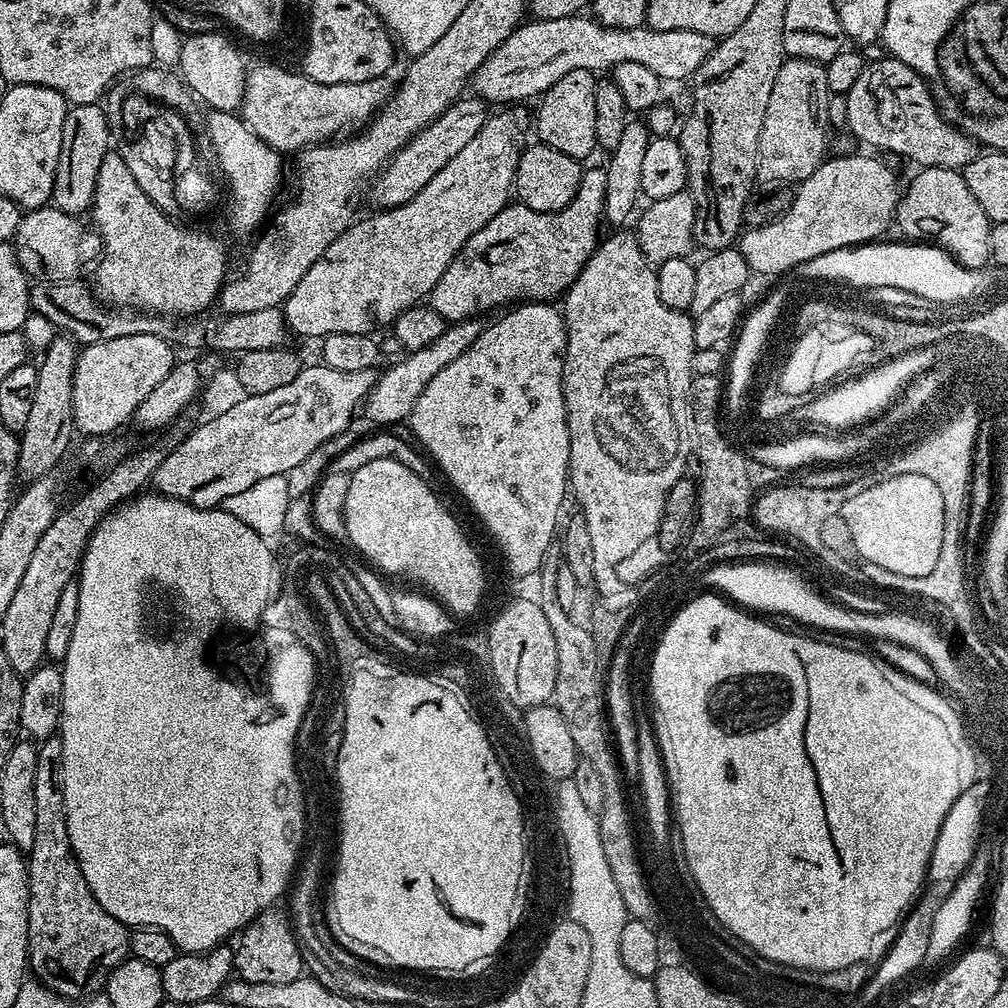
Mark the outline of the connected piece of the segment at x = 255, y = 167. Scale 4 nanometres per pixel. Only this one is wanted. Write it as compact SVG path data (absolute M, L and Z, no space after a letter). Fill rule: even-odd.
M209 111L207 115L208 136L212 139L216 160L228 179L229 190L232 191L232 224L236 228L259 229L269 219L276 191L280 188L281 153L262 142L262 138L251 132L239 115L214 111Z

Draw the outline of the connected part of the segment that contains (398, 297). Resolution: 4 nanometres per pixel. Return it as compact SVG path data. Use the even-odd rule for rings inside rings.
M508 106L493 111L472 141L459 154L454 154L454 158L450 158L450 162L446 162L446 166L442 166L442 170L438 170L410 202L373 211L373 216L357 219L345 232L338 234L338 238L326 246L322 258L302 274L302 282L294 286L282 305L289 333L317 338L330 334L372 334L377 331L375 328L387 329L406 309L417 307L423 296L424 299L431 297L438 278L446 274L446 266L454 262L470 234L478 234L494 214L510 203L525 143L526 116L518 109Z

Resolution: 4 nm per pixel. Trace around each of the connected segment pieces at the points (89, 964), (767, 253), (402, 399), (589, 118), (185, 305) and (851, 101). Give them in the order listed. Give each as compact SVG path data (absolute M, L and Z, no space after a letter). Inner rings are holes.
M59 735L43 741L36 757L34 846L26 856L30 972L51 992L67 996L70 1000L79 1000L103 993L112 969L129 959L130 929L97 902L72 852L66 826L64 791L60 788L58 775L62 762Z
M836 156L825 159L809 177L799 182L795 189L790 210L778 222L741 231L738 247L746 258L749 269L760 276L780 278L792 268L807 260L818 258L839 248L850 248L876 242L888 227L893 227L896 205L900 203L901 185L896 185L896 176L880 160L872 156Z
M477 317L453 321L445 327L441 337L430 346L401 355L395 362L389 363L392 365L385 372L381 371L377 375L375 386L369 390L368 399L362 405L362 416L373 420L376 426L396 426L392 424L398 423L399 420L407 421L411 417L422 390L430 386L430 378L434 378L438 370L446 370L446 366L450 366L454 358L466 354L466 350L474 346L483 327L483 321Z
M570 70L570 74L562 74L550 90L539 97L540 109L536 112L536 132L539 143L550 146L554 150L562 150L570 158L581 162L592 151L597 151L596 131L594 130L594 90L597 73L590 70Z
M110 154L102 162L102 170L98 170L98 182L94 190L94 198L92 199L92 207L90 209L91 223L100 234L100 242L102 245L102 255L99 257L96 268L96 284L94 283L94 291L105 305L115 306L117 308L135 308L141 312L151 312L153 314L163 314L173 318L191 318L197 314L207 313L208 307L217 303L220 295L220 289L226 283L226 275L224 276L224 248L212 236L207 236L204 232L199 232L196 228L183 228L180 224L175 224L173 217L162 211L150 197L142 190L142 186L138 186L138 182L134 182L134 174L130 174L130 170L126 166L126 162L119 154Z
M895 58L876 60L867 65L858 74L854 86L843 97L844 116L848 119L848 128L864 144L872 148L881 148L884 152L894 152L898 156L905 156L913 160L920 168L955 168L963 170L967 164L974 162L982 148L971 136L955 128L945 120L944 115L932 97L932 89L906 62Z

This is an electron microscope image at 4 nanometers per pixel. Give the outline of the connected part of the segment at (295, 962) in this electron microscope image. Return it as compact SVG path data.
M277 910L260 912L239 933L234 944L234 972L246 982L294 982L305 971L301 945L296 945L296 936L292 933L292 924Z

